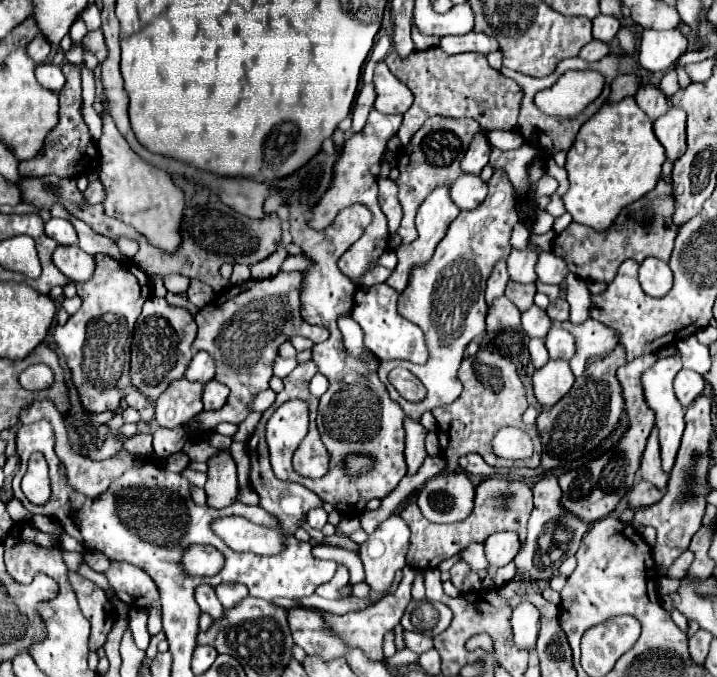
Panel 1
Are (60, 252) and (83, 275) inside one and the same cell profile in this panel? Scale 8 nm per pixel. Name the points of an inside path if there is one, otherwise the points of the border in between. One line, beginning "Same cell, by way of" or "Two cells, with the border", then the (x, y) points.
Same cell, by way of (79, 274)

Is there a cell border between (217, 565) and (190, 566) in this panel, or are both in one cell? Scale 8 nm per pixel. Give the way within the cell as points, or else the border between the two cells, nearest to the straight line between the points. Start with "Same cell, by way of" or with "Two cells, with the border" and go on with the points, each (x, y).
Same cell, by way of (203, 564)

